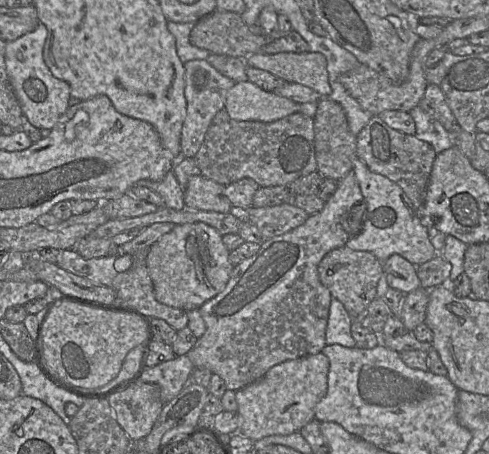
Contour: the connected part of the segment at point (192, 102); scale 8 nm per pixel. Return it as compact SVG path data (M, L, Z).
M206 59L191 60L184 64L186 116L181 130L181 155L194 158L215 115L225 107L226 96L235 82L219 73Z

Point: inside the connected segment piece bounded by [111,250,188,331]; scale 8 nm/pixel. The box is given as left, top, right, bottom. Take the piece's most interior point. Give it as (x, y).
(134, 290)

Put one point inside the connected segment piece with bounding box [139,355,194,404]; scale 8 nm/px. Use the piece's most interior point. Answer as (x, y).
(170, 376)

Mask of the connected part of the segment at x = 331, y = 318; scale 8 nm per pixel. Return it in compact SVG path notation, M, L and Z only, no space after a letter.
M332 297L325 332L326 345L339 344L347 348L356 347L356 342L351 335L352 320L343 304Z

